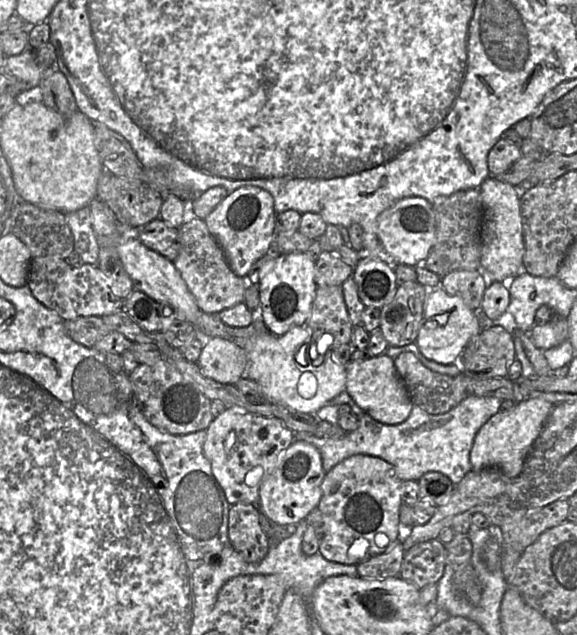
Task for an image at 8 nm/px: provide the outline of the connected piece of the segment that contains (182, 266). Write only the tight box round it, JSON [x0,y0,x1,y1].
[173,209,248,314]

